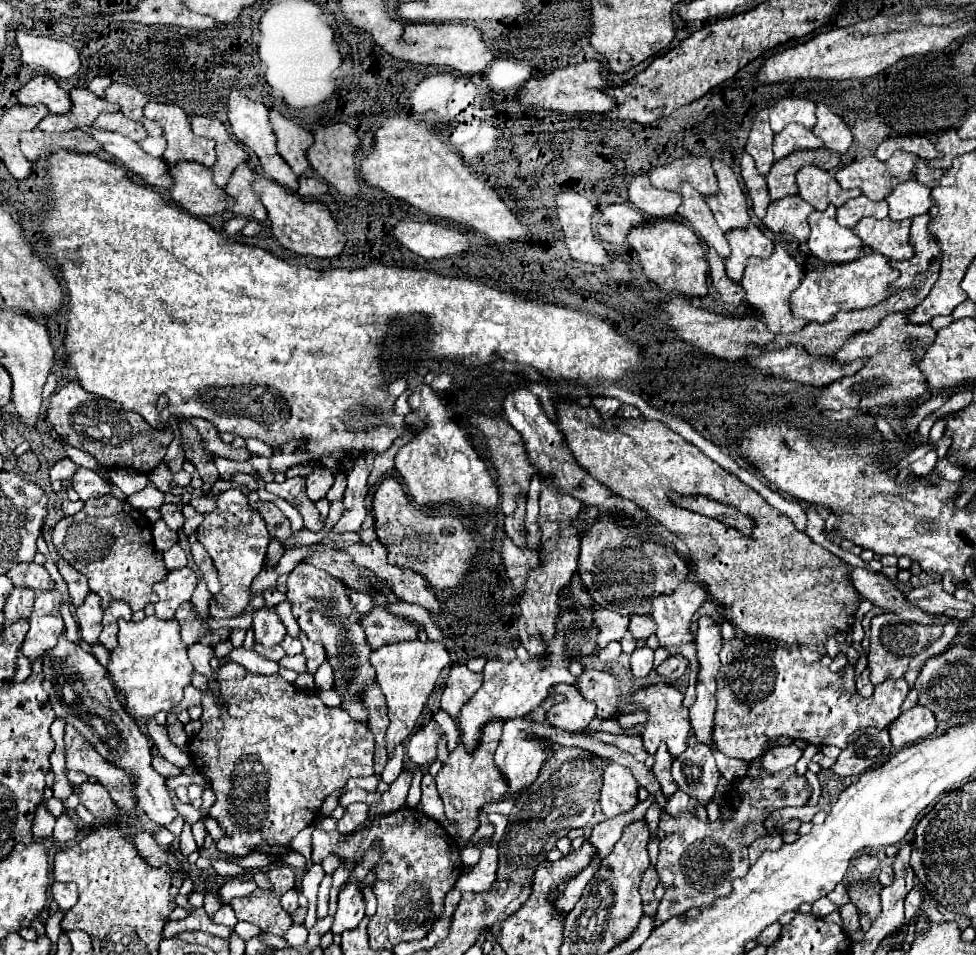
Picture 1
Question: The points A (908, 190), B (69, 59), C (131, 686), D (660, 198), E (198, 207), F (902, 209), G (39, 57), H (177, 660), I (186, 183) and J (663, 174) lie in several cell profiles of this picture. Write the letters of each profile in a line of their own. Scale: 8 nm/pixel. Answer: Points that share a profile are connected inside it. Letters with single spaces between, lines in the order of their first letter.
A F
B G
C H
D
E I
J

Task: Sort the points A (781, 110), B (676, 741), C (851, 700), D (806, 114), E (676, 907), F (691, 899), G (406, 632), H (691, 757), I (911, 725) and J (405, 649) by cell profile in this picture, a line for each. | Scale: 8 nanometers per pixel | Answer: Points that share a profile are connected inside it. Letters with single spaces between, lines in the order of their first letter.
A D
B
C
E F
G
H
I
J

